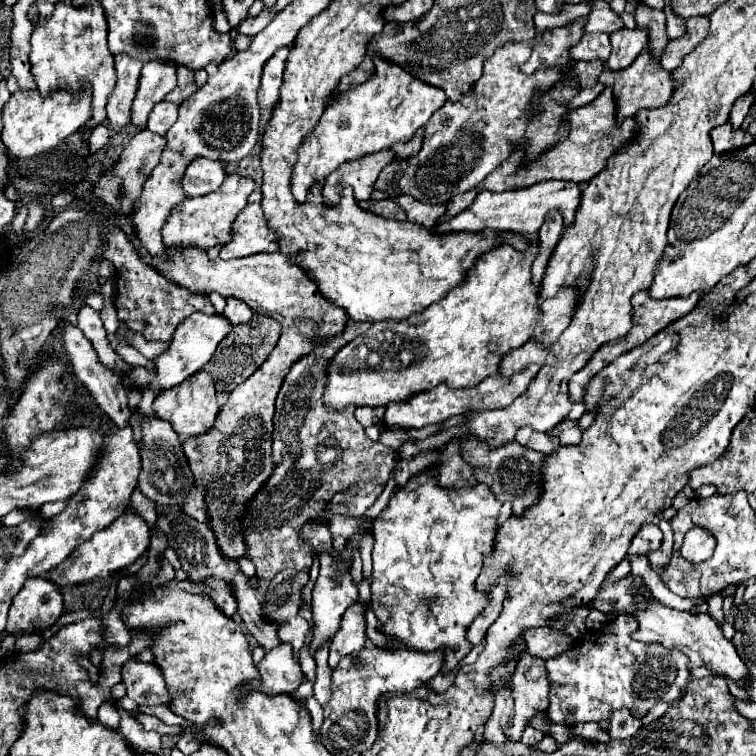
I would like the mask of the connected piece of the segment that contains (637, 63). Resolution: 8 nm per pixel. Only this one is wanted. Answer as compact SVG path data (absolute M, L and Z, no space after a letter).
M642 52L626 70L620 70L620 72L604 70L600 74L600 84L610 88L614 94L616 126L620 126L624 122L624 118L630 118L640 108L664 106L664 102L668 102L668 98L672 96L672 80L668 78L668 74L670 72L666 72L658 62L654 62L654 58L650 58L650 52Z

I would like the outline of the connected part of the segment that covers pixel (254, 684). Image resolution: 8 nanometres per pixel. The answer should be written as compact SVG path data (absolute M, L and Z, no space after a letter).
M284 642L262 658L262 662L258 664L258 672L260 678L254 678L240 686L242 694L260 692L260 690L268 696L290 694L302 682L302 672L292 656L292 646Z

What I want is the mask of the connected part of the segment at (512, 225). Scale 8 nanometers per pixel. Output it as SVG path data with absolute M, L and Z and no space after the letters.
M552 180L552 182L538 182L536 186L528 186L524 190L512 190L512 192L480 192L476 200L458 216L450 218L448 222L440 222L436 232L480 232L484 228L492 230L512 230L520 234L538 234L540 226L544 224L544 218L548 212L558 210L564 220L564 228L572 226L576 220L576 210L580 206L582 190L576 182L566 180Z

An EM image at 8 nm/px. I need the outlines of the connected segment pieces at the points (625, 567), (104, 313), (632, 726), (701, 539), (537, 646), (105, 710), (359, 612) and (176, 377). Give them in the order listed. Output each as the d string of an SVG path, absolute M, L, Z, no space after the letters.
M624 559L618 564L606 577L606 581L609 583L615 583L630 573L630 564Z
M104 304L104 308L100 310L100 316L102 316L102 320L104 320L104 328L106 328L108 332L114 332L114 330L116 330L116 322L118 322L114 304Z
M620 710L620 714L612 714L610 724L612 724L612 728L608 734L614 740L632 738L638 732L638 728L642 726L642 722L636 722L636 718L632 718L632 714L628 714L628 710Z
M692 528L684 536L680 556L692 564L700 564L714 554L714 548L716 548L716 538L712 532L700 532L700 528Z
M548 627L529 628L524 632L528 652L548 660L570 649L573 638Z
M110 700L104 702L104 706L100 706L100 710L98 710L98 720L100 720L104 726L108 726L108 728L118 730L118 726L120 726L120 714L118 714L118 710L114 708L114 704L112 704Z
M356 602L356 606L350 606L350 610L342 618L340 632L330 642L330 658L328 666L334 670L346 654L354 654L356 650L362 650L368 644L366 636L366 620L364 620L364 606Z
M194 312L194 314L190 314L188 318L184 318L176 326L176 332L174 332L168 348L154 358L154 368L152 370L144 368L144 366L136 366L136 368L132 368L130 372L126 372L122 376L122 382L120 384L126 390L140 390L140 392L144 392L148 388L152 388L152 390L168 390L168 388L174 388L180 382L184 382L186 378L190 378L194 372L198 372L212 358L216 346L220 344L220 340L230 330L232 330L230 324L224 318L220 318L218 314L206 316L202 312Z

